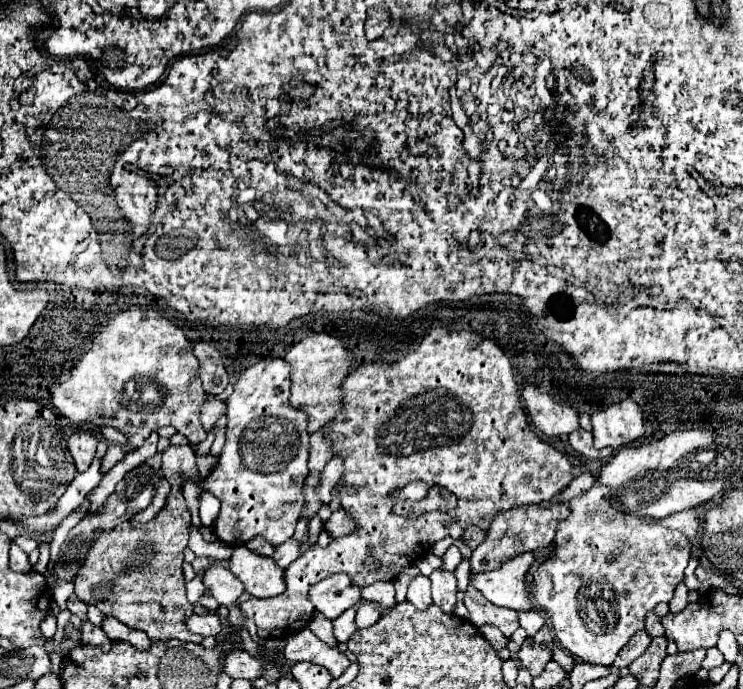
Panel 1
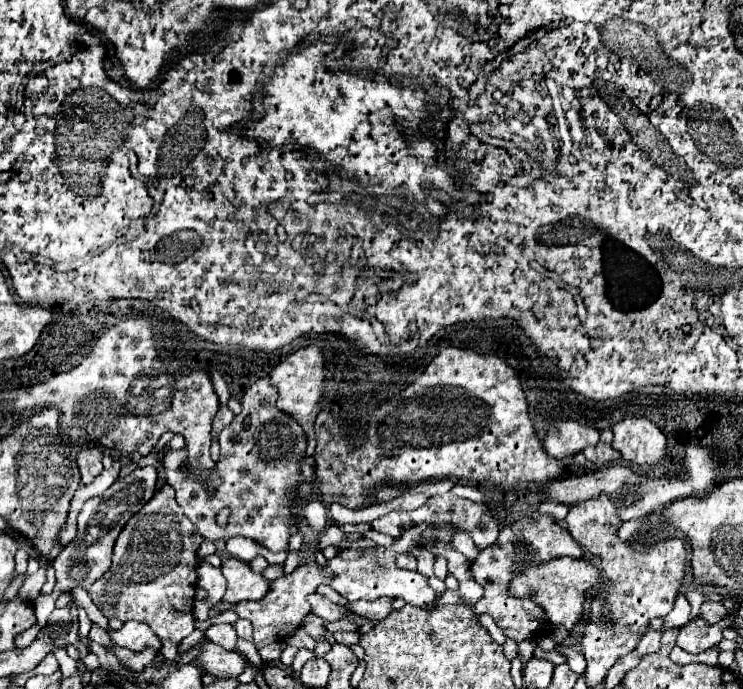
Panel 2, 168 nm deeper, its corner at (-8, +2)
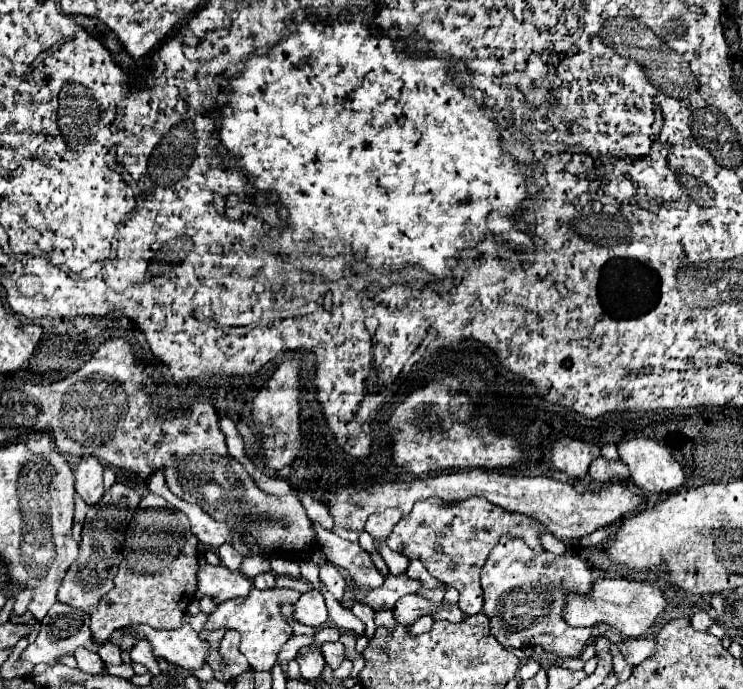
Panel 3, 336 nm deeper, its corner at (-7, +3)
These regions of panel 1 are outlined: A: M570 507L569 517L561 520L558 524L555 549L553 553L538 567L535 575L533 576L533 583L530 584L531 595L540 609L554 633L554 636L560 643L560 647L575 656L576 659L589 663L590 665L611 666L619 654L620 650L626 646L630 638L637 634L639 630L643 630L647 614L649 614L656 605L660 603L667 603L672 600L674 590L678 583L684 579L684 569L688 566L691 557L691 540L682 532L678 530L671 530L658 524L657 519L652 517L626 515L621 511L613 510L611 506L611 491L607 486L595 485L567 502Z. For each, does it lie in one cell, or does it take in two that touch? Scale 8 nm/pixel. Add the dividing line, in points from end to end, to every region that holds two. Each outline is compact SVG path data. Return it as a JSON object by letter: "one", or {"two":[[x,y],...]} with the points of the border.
{"A":"one"}

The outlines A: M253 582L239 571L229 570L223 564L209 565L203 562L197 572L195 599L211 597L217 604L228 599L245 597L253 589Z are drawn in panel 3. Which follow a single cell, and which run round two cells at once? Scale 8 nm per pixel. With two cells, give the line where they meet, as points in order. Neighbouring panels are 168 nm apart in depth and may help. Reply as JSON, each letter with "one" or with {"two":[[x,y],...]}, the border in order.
{"A":"one"}

